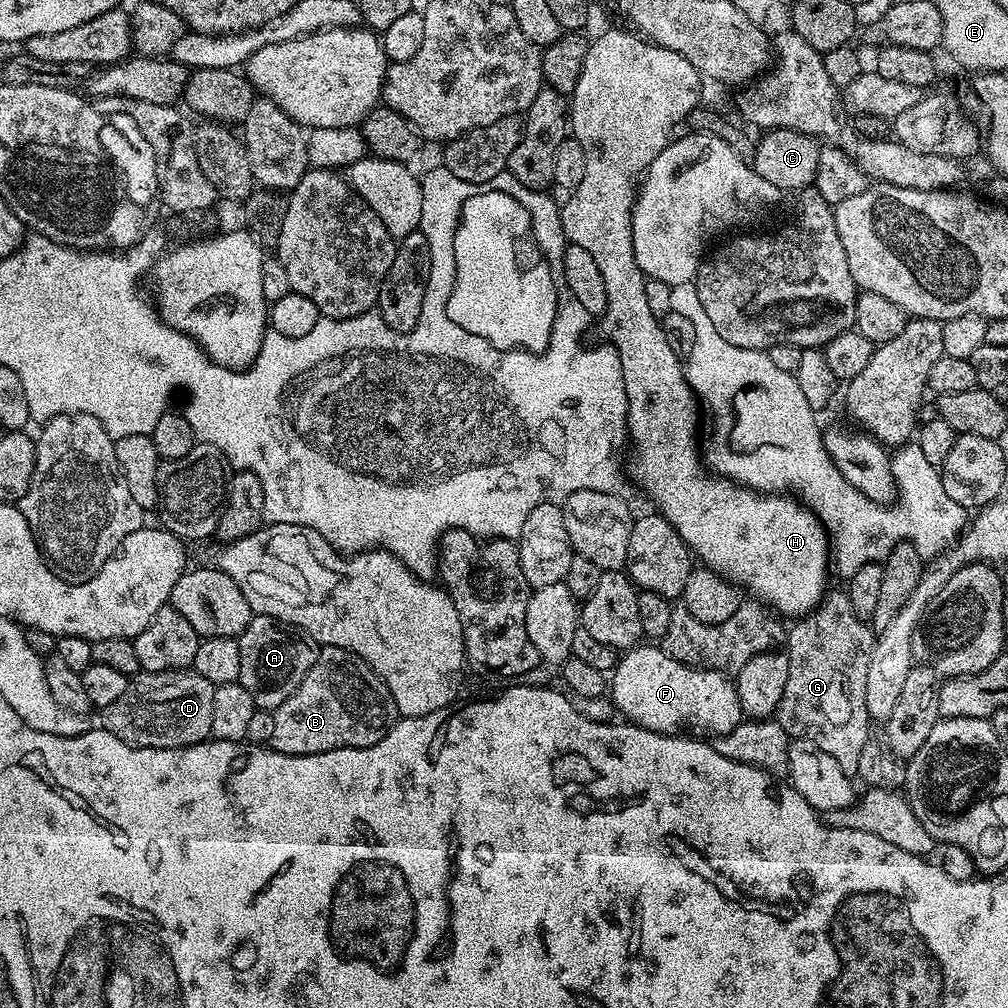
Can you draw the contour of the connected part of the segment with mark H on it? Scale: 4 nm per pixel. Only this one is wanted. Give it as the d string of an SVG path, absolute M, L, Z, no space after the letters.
M612 28L609 32L602 33L597 40L593 39L589 43L586 62L582 62L582 72L578 74L578 82L574 86L572 93L570 93L570 136L571 139L578 142L578 146L582 146L582 150L586 154L586 174L582 174L582 182L578 182L578 186L571 189L569 196L572 197L565 204L562 204L560 208L560 225L562 226L565 237L571 243L585 249L594 258L594 263L598 265L598 271L602 274L602 282L606 282L606 310L599 324L601 323L600 328L604 331L606 338L604 340L611 347L618 350L618 358L622 362L622 378L626 386L624 397L628 400L626 436L629 441L632 439L636 443L632 448L633 473L631 472L631 475L634 477L634 480L634 475L636 475L637 482L652 495L653 502L660 507L657 508L659 515L665 516L670 522L670 526L674 526L674 530L678 530L678 534L684 540L684 545L691 548L693 557L703 567L711 568L712 571L724 577L725 580L731 580L733 584L739 586L741 589L747 590L749 588L752 591L749 593L755 599L763 602L769 609L775 610L781 617L792 616L791 618L799 618L806 616L826 595L824 583L828 580L828 572L830 576L830 537L827 529L824 528L823 523L816 516L815 512L801 503L795 495L756 492L752 488L744 487L743 484L737 484L725 477L710 474L705 461L702 459L701 449L700 452L696 449L696 423L700 420L700 412L702 416L701 405L698 403L696 393L692 391L691 386L687 382L682 361L674 354L674 350L670 350L670 346L666 342L663 323L654 318L654 314L650 311L650 306L646 302L646 286L644 285L646 277L644 271L640 269L638 262L634 258L634 242L632 241L634 185L637 183L641 173L652 163L652 160L658 158L658 154L662 154L665 146L672 143L674 133L677 131L675 128L679 124L683 125L687 121L688 115L701 103L700 83L702 83L702 77L697 68L690 66L690 62L686 62L686 58L682 58L682 54L674 54L674 50L666 50L662 46L644 39L643 36L637 34L635 31L627 31L619 32L618 29Z

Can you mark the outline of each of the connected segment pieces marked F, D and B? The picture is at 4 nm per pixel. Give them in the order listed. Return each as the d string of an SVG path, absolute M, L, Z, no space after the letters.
M648 642L643 646L637 646L635 648L629 648L617 659L616 667L610 676L610 699L613 704L616 705L616 711L625 721L631 722L639 726L639 728L645 728L646 730L654 730L655 732L666 732L669 734L704 734L700 732L709 732L709 737L715 738L726 734L730 730L734 730L734 726L738 726L742 719L742 713L740 710L740 703L738 702L738 694L736 693L736 685L731 679L723 672L714 672L710 668L689 668L688 665L678 662L674 658L670 658L670 654L666 654L663 647L654 645L655 643Z
M187 668L146 672L131 677L125 692L103 709L103 727L134 748L185 748L211 737L215 684Z
M324 646L302 682L272 712L274 734L270 746L291 756L322 754L339 748L365 748L382 742L396 724L396 703L379 674L350 650Z

